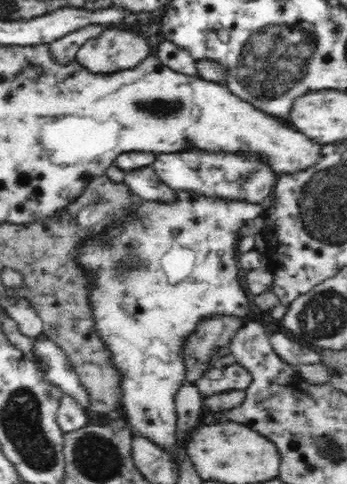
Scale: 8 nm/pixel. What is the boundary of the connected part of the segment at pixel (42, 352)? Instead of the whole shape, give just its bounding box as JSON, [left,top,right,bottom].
[35,335,90,412]

